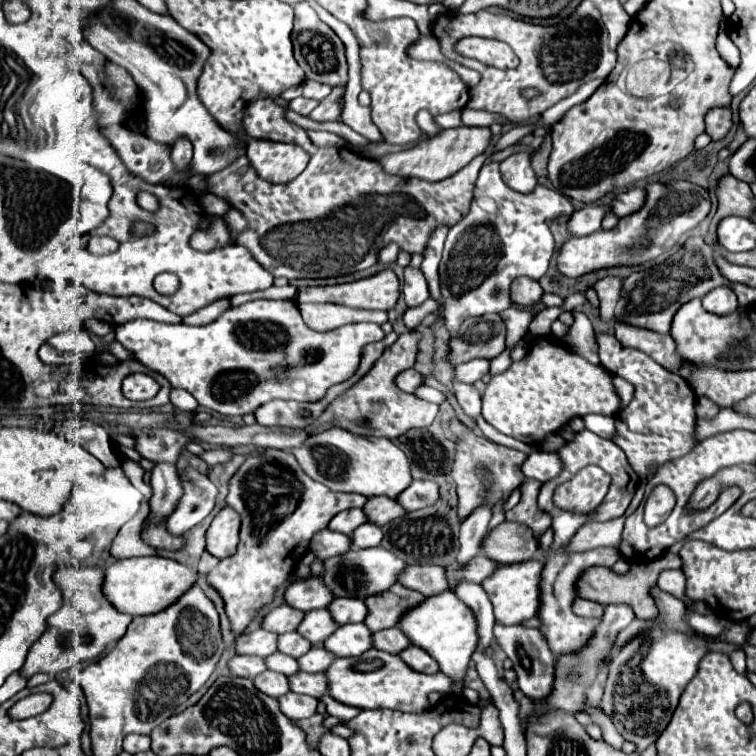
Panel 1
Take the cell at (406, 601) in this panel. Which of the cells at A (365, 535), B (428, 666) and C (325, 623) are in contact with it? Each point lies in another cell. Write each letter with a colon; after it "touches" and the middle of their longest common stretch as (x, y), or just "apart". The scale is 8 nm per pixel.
A: apart
B: apart
C: apart

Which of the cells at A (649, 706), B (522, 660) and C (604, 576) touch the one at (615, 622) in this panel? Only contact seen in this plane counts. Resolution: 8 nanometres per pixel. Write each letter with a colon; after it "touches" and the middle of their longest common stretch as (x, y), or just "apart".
A: touches (605, 684)
B: touches (553, 682)
C: touches (623, 603)

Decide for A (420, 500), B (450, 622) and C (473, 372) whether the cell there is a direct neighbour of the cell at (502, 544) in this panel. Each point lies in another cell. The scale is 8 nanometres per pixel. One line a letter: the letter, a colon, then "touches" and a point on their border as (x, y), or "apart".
A: apart
B: apart
C: apart

